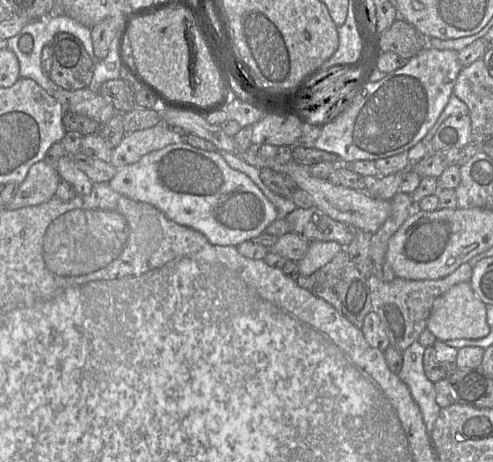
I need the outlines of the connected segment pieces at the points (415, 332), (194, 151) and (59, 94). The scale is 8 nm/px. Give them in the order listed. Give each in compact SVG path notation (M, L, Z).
M464 263L450 275L435 280L405 280L396 277L391 282L384 282L374 274L368 277L372 311L379 316L390 344L403 352L413 342L418 341L420 334L427 328L427 322L435 300L451 287L469 282L472 270L473 266Z
M186 142L168 145L117 169L108 182L116 192L148 203L173 222L203 234L212 245L239 246L251 241L278 219L277 208L244 173L230 167L220 151L206 151Z
M58 88L54 92L55 99L62 105L64 112L73 112L105 124L117 113L113 105L93 88L67 91Z

